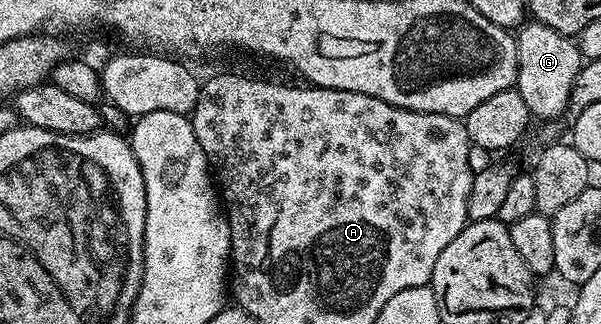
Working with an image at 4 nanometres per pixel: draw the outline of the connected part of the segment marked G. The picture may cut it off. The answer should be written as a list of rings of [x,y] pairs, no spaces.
[[[525,22],[515,33],[518,50],[518,74],[514,85],[529,113],[540,120],[552,120],[568,111],[568,99],[574,86],[574,78],[580,72],[582,57],[579,43],[573,37],[558,34],[550,26]]]

